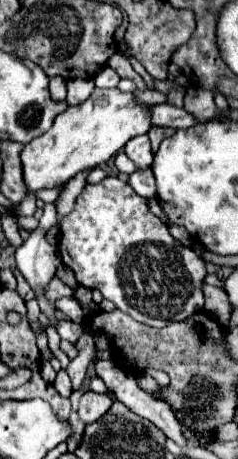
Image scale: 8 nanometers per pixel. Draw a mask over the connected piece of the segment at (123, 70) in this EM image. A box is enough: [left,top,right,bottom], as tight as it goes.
[107,53,145,89]

